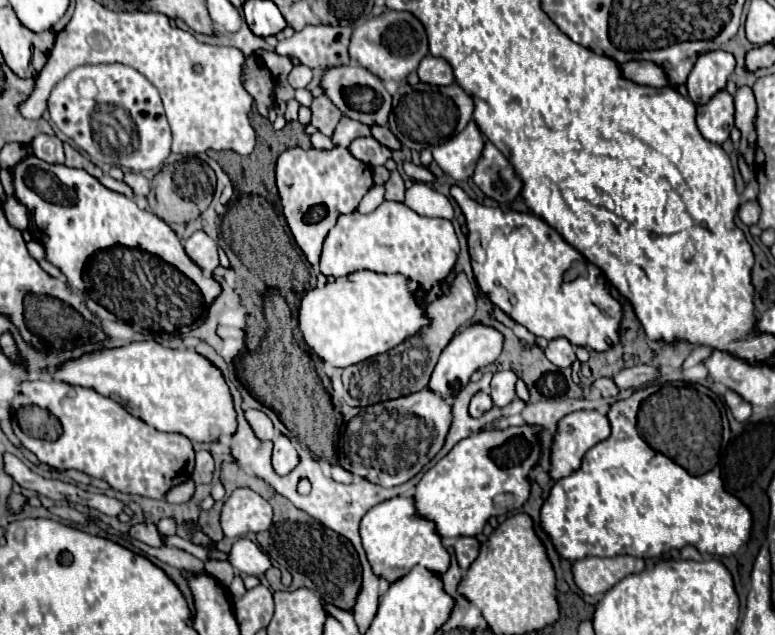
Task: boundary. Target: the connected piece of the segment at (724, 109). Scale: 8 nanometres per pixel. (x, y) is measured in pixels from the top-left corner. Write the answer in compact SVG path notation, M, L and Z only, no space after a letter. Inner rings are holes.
M726 90L716 92L708 104L696 108L696 124L702 136L714 144L722 144L734 126L734 100Z

